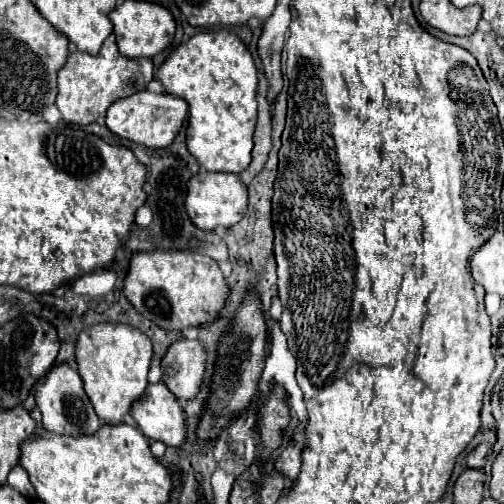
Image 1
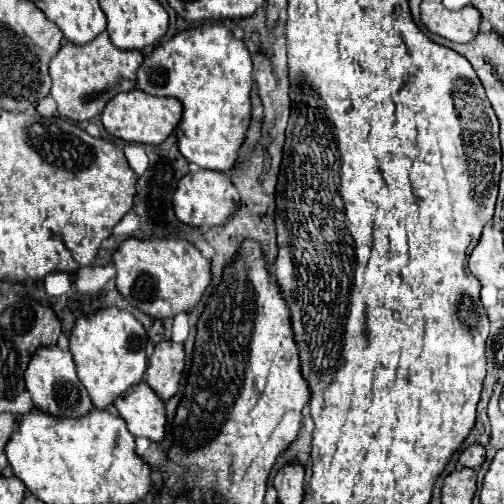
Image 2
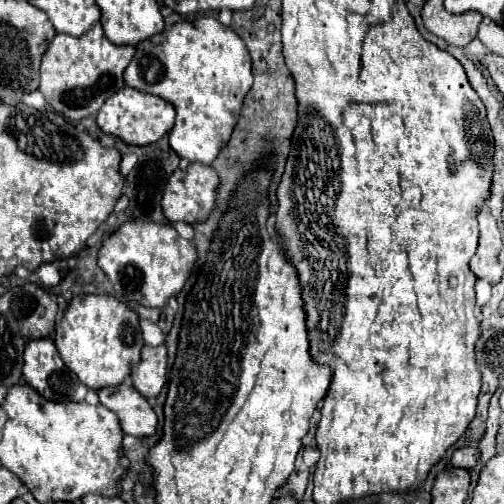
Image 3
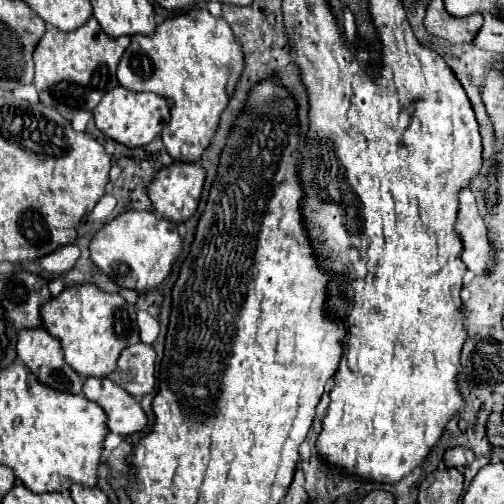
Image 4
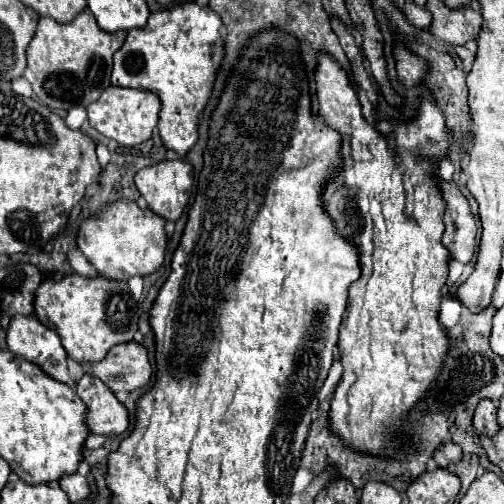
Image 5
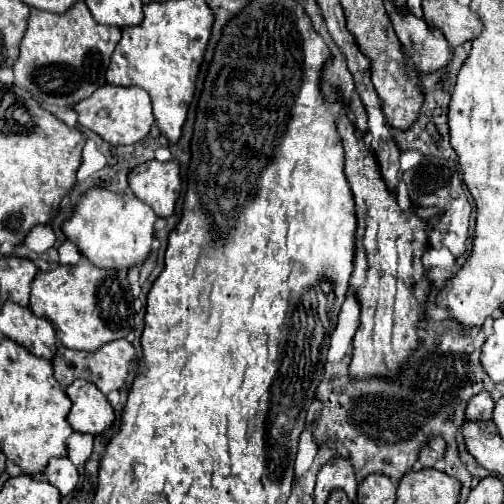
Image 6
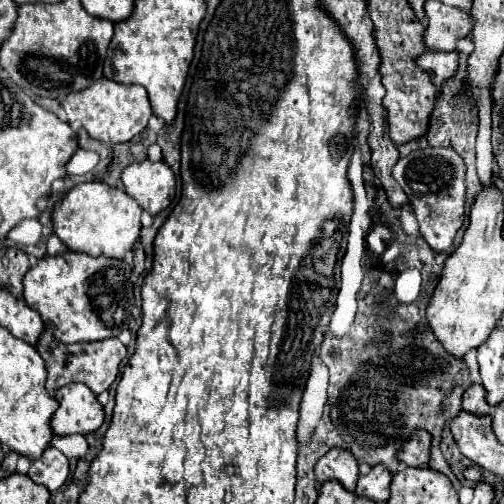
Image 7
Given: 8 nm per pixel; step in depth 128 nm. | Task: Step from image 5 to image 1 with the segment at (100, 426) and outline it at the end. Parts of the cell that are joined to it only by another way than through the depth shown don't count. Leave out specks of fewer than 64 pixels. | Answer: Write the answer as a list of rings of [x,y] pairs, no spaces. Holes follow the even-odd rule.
[[[148,384],[140,400],[132,402],[130,416],[140,432],[150,440],[160,440],[166,446],[184,442],[184,412],[164,384]]]

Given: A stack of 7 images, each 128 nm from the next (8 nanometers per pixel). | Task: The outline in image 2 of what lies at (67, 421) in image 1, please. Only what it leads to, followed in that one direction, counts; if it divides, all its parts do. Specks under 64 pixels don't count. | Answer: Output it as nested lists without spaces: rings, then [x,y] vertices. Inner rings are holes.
[[[40,346],[24,372],[24,380],[26,380],[26,388],[32,394],[34,406],[52,416],[76,418],[76,416],[84,416],[94,408],[86,388],[80,384],[76,376],[74,360],[68,350],[60,350],[58,346]]]

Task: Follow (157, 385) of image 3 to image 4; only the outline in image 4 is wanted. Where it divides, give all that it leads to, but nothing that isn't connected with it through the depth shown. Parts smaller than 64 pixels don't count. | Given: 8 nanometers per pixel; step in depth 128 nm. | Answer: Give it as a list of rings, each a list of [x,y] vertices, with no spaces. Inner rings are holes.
[[[142,342],[132,344],[120,354],[116,370],[110,372],[110,380],[134,398],[142,398],[154,390],[154,360],[156,352],[152,346]]]

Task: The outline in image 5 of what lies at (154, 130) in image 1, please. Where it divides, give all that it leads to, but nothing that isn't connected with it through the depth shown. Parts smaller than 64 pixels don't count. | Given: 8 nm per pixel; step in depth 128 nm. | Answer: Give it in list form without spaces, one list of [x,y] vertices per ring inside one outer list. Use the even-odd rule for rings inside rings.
[[[110,86],[100,94],[96,102],[86,106],[86,112],[90,126],[96,128],[102,136],[116,140],[120,146],[136,146],[140,142],[146,142],[154,132],[158,124],[160,98],[148,90]]]

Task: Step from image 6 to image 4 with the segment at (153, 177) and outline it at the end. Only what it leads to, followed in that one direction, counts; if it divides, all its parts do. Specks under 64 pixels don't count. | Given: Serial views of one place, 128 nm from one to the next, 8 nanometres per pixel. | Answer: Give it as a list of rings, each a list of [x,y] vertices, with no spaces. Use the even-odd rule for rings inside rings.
[[[172,162],[154,174],[148,198],[156,212],[170,222],[186,222],[200,202],[206,172],[200,164]]]

